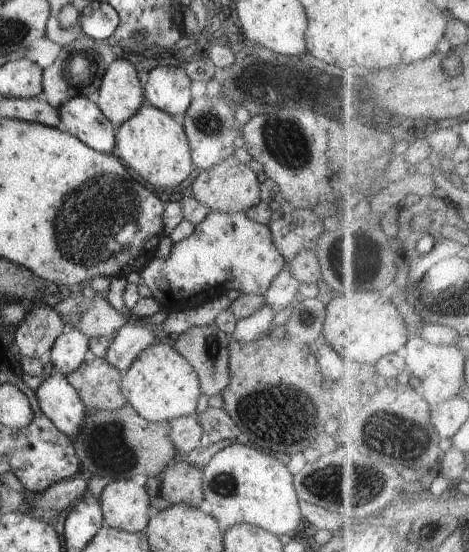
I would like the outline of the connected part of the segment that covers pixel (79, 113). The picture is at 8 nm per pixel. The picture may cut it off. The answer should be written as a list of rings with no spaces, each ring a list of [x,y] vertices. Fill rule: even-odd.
[[[93,97],[69,99],[58,107],[58,117],[58,129],[71,133],[100,153],[114,153],[116,127],[104,117]]]

